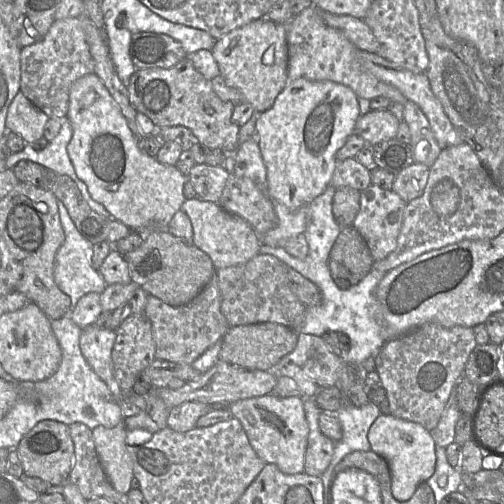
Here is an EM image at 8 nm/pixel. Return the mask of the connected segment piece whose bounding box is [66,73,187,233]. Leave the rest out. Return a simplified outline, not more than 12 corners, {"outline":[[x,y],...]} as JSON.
{"outline":[[97,75],[72,83],[67,147],[111,219],[167,231],[187,176],[139,148]]}

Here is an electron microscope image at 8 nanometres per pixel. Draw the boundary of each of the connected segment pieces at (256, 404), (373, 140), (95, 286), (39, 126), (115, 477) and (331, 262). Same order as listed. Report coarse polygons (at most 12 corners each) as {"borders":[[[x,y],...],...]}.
{"borders":[[[302,397],[228,406],[250,445],[285,474],[304,472]],[[388,109],[358,118],[353,133],[372,147],[395,138],[400,121]],[[58,201],[65,240],[54,280],[74,308],[107,284],[93,267],[94,245]],[[19,91],[5,125],[27,144],[44,137],[48,119]],[[124,420],[92,430],[103,470],[114,489],[127,494],[133,462]],[[341,228],[328,258],[340,289],[361,281],[374,259],[361,234]]]}

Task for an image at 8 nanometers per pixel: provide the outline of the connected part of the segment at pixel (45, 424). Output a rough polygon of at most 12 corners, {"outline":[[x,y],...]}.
{"outline":[[38,422],[17,452],[26,476],[69,482],[68,425]]}

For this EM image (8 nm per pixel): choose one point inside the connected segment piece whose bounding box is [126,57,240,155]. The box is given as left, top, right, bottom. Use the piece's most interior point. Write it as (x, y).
(180, 95)

